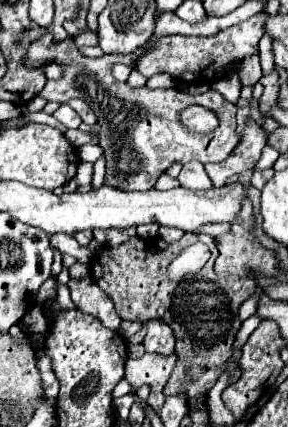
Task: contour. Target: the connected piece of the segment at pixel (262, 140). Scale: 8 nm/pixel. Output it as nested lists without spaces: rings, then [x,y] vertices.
[[[248,118],[234,152],[226,160],[206,166],[206,172],[212,180],[212,184],[224,186],[230,176],[240,174],[244,170],[252,170],[254,164],[258,162],[260,152],[266,146],[266,142],[268,142],[268,132],[260,124],[256,124],[254,120]]]

